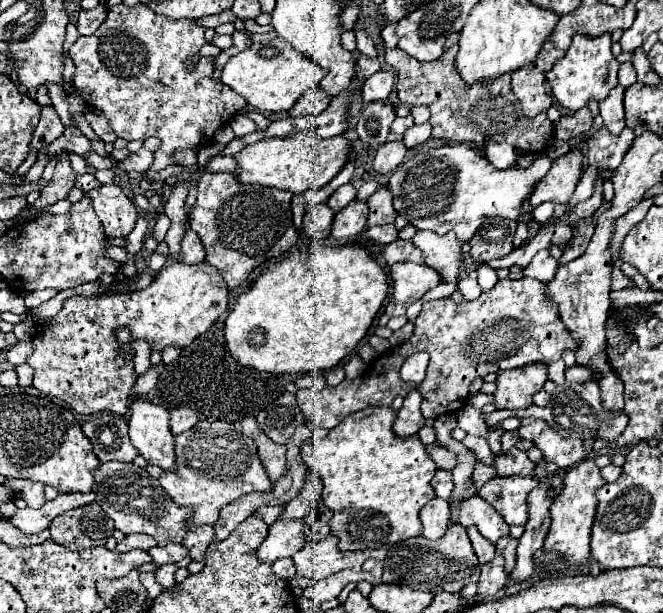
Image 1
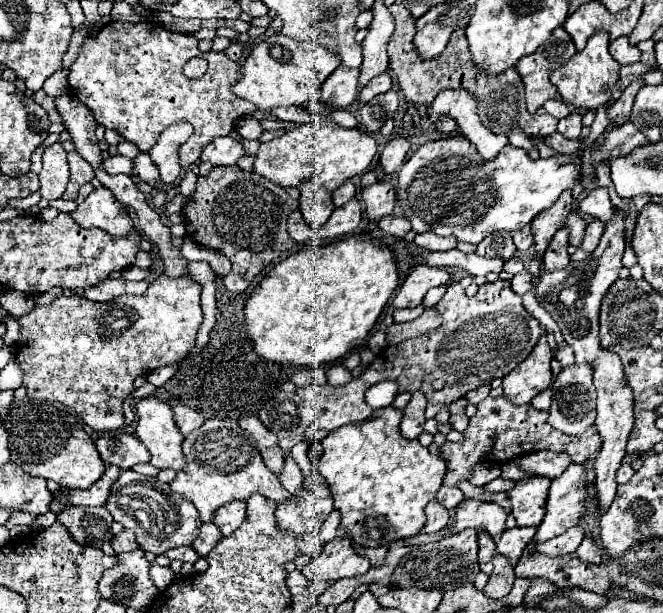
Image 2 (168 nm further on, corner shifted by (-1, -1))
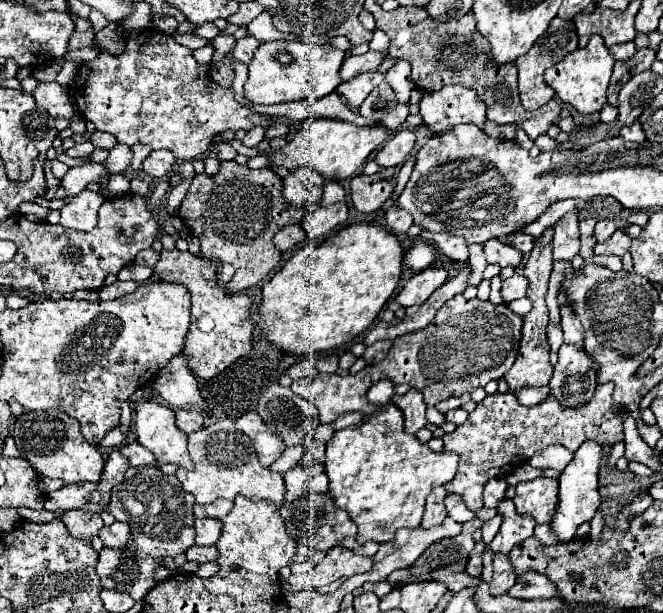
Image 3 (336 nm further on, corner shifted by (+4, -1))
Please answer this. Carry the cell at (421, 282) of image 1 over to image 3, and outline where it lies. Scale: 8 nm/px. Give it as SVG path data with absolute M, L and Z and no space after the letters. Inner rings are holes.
M427 267L421 273L415 273L405 287L399 291L397 295L397 303L401 303L403 307L409 305L421 305L425 299L431 297L431 293L435 289L439 289L443 283L447 281L447 271L445 269L437 269L437 267Z

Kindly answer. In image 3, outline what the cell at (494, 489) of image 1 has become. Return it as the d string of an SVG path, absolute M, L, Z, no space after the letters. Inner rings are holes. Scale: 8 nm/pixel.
M539 477L519 483L513 501L521 515L529 513L537 523L549 523L555 517L555 507L559 503L559 481Z

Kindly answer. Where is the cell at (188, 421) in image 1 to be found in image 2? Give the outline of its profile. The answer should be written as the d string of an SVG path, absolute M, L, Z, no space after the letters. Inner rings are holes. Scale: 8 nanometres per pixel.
M176 405L174 407L174 417L176 417L176 425L178 425L182 435L198 429L204 423L204 417L196 409L186 407L186 405Z

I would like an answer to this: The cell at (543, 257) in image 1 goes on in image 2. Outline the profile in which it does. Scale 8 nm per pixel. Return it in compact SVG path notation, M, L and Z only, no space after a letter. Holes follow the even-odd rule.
M562 227L560 231L556 231L548 249L544 251L544 271L564 269L570 261L570 255L566 249L568 249L568 229Z

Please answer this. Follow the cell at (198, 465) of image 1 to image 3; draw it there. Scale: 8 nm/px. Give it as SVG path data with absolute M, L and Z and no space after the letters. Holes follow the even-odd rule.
M219 419L213 425L191 433L189 455L195 467L191 471L179 469L177 477L183 489L195 495L197 503L211 503L217 497L233 501L237 495L245 495L251 501L271 501L275 505L285 501L283 475L259 463L251 439L237 429L233 419Z

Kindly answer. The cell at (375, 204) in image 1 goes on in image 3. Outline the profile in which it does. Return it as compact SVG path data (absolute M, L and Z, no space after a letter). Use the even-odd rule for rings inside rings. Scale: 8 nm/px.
M355 175L351 179L351 201L361 213L377 211L393 193L395 185L375 175Z

